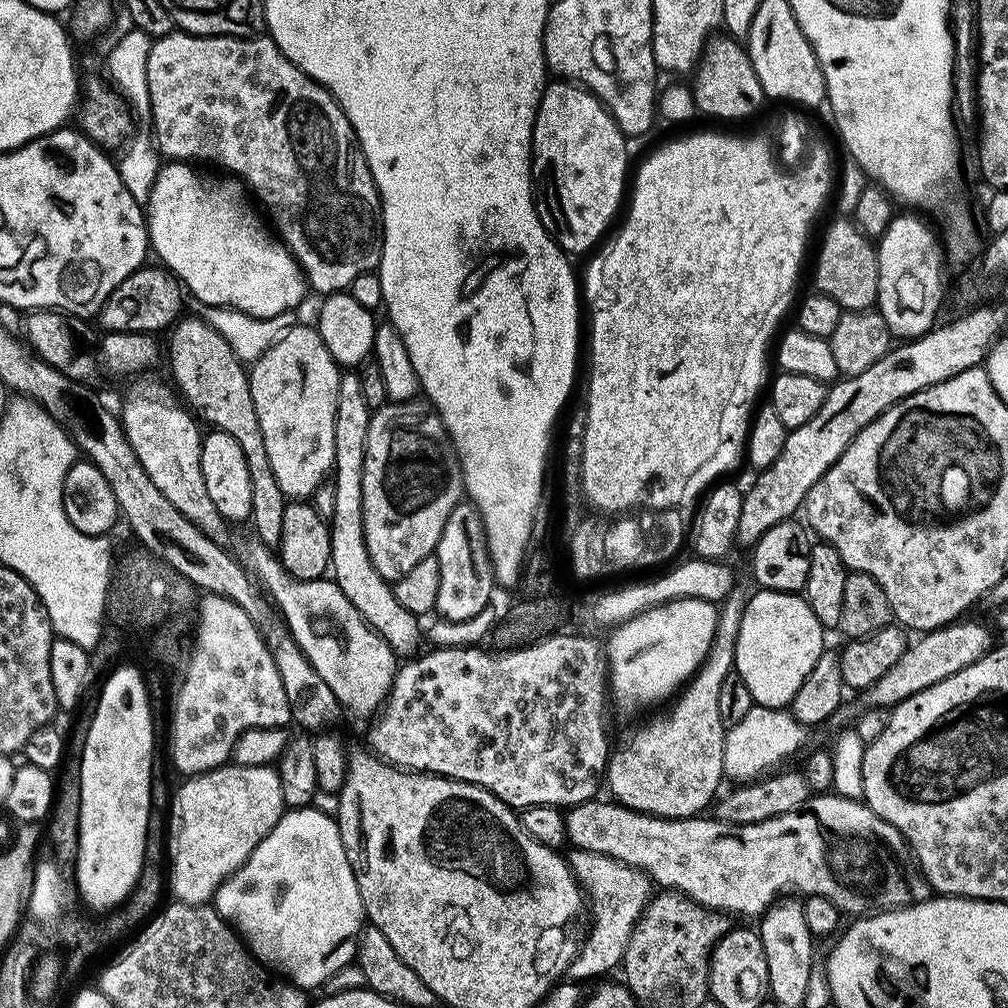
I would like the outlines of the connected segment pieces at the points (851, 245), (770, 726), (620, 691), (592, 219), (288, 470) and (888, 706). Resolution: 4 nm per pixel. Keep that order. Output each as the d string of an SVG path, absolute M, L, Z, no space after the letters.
M851 219L836 220L820 240L820 253L816 256L815 291L826 294L838 302L846 312L867 312L876 304L878 294L878 258L876 244L861 232Z
M752 707L742 722L724 733L722 762L725 777L729 781L736 780L732 782L750 782L772 770L767 768L782 763L792 752L792 728L796 727L796 720L787 711L779 708Z
M674 600L648 609L630 618L624 624L613 627L607 634L606 659L608 662L608 688L610 700L624 712L636 712L639 708L648 708L659 700L667 701L675 697L680 689L691 680L704 659L708 657L710 646L714 642L716 629L716 614L718 608L715 603L702 600Z
M571 82L552 83L545 87L532 127L532 178L536 209L542 226L547 232L552 233L556 243L565 253L588 251L591 253L605 239L604 231L608 227L609 229L613 227L612 219L620 208L620 199L623 196L625 199L626 196L626 184L624 188L624 175L628 172L628 148L624 145L626 137L614 122L608 109L588 89Z
M293 326L251 365L248 385L266 442L266 458L288 498L308 495L329 479L334 462L334 414L342 369L315 327Z
M968 619L946 624L943 628L936 628L913 639L902 658L898 658L898 662L894 662L894 666L890 666L890 670L886 670L886 674L878 678L878 682L859 693L859 707L891 710L906 698L918 694L918 690L926 690L926 686L934 686L934 682L942 682L958 674L958 670L981 660L986 653L992 651L994 639L992 640L986 625Z

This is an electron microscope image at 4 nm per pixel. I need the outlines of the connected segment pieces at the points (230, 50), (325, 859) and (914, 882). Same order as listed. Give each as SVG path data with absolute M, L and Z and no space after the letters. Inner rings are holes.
M174 30L165 36L155 37L150 46L150 58L146 58L146 82L150 86L150 135L156 145L156 151L168 162L200 162L209 160L217 164L217 169L231 174L245 185L254 197L255 203L266 213L271 227L278 233L279 239L300 263L309 289L319 294L343 292L358 278L358 274L379 269L380 255L384 249L384 211L380 209L380 192L376 189L374 178L370 174L370 166L366 162L364 152L350 126L350 118L338 106L338 102L314 78L307 76L302 69L294 66L282 50L267 35L261 34L251 38L242 36L191 36L189 32Z
M313 806L285 811L270 834L258 842L250 858L221 884L214 897L217 914L236 929L248 951L265 968L305 990L319 989L330 974L338 974L342 966L355 961L360 933L366 927L362 894L358 894L358 882L342 846L340 827L329 813L327 816L318 809Z
M812 794L802 806L753 824L725 824L716 818L665 820L663 816L634 812L608 798L600 799L593 798L567 809L564 821L572 848L606 854L632 868L642 868L661 889L682 892L695 904L732 918L759 918L781 899L782 894L799 894L804 898L821 896L841 914L849 912L849 917L859 918L903 908L909 901L921 899L926 892L925 881L917 875L912 849L904 841L903 834L890 822L878 818L867 804L848 796Z

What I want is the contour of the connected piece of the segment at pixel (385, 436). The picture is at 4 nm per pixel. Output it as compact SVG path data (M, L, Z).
M423 399L402 400L389 402L382 408L375 409L372 413L372 425L366 438L366 462L364 463L364 477L362 478L362 522L364 523L364 537L366 538L366 550L370 554L370 562L374 564L374 570L382 574L382 578L389 582L395 582L402 578L422 558L433 555L436 551L436 543L442 534L442 526L446 526L446 518L450 518L452 511L462 502L465 495L464 471L460 468L460 460L456 456L456 450L452 446L452 439L448 437L448 431L436 415L436 409Z

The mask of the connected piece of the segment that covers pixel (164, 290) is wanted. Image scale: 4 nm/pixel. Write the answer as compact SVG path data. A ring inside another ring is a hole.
M142 266L108 295L98 313L103 331L160 334L160 331L167 331L181 317L184 292L179 281L161 267L148 267Z

